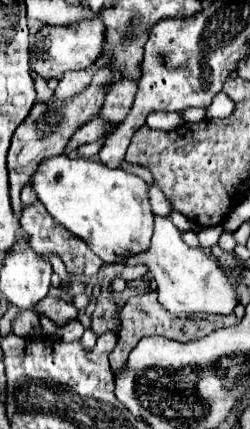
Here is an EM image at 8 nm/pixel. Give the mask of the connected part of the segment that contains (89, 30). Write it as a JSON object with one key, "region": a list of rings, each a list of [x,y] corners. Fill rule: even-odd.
{"region":[[[99,18],[79,20],[79,22],[65,24],[65,26],[43,26],[35,34],[35,40],[29,48],[29,54],[31,54],[29,64],[43,78],[61,78],[63,72],[67,70],[83,70],[99,58],[101,46],[105,40],[103,32],[105,32],[105,26]],[[45,40],[49,40],[49,44],[45,44]]]}

